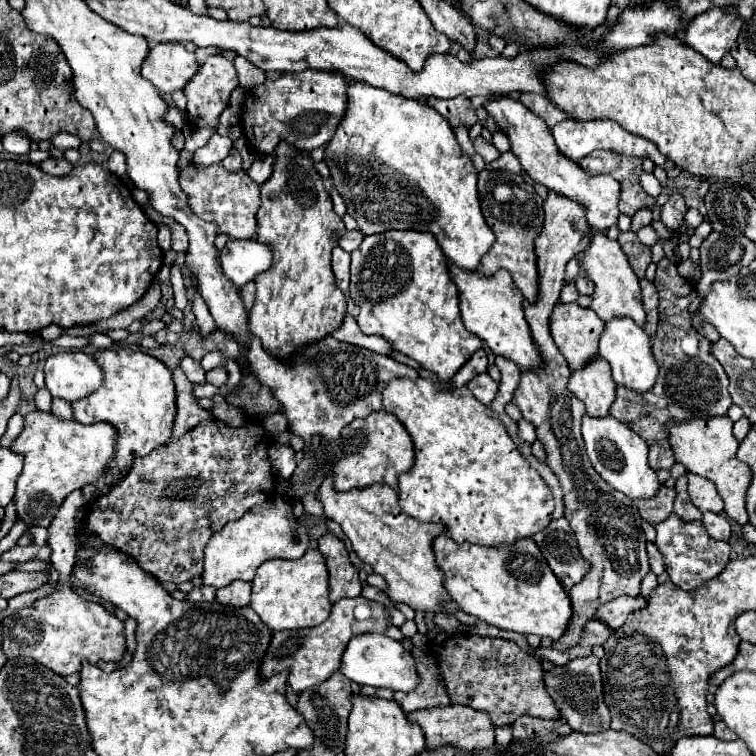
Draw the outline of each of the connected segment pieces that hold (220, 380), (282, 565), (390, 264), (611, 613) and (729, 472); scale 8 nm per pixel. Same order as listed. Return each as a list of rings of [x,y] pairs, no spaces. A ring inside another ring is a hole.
[[[215,367],[205,373],[205,379],[207,379],[207,383],[211,383],[215,387],[223,387],[227,383],[227,371],[223,367]]]
[[[309,549],[301,559],[271,559],[259,567],[255,579],[251,581],[251,603],[249,607],[271,627],[271,631],[285,629],[305,629],[323,623],[329,617],[329,589],[327,589],[327,565],[319,549]]]
[[[385,231],[385,233],[379,233],[379,235],[371,235],[371,237],[365,237],[363,243],[359,245],[359,249],[355,249],[351,253],[351,291],[349,291],[351,299],[359,305],[361,313],[357,317],[357,323],[361,327],[361,331],[365,335],[381,335],[385,341],[389,341],[391,347],[395,347],[395,351],[415,359],[423,369],[435,373],[441,381],[447,381],[447,379],[453,379],[453,375],[467,363],[467,359],[483,347],[483,341],[479,337],[475,337],[473,333],[469,333],[461,321],[461,313],[459,313],[459,291],[455,287],[455,283],[451,281],[449,277],[449,269],[447,269],[447,257],[443,255],[443,251],[439,249],[437,241],[433,239],[431,233],[421,233],[421,231]]]
[[[617,597],[609,603],[603,603],[599,607],[599,611],[595,613],[595,619],[599,619],[601,623],[607,623],[607,627],[611,627],[615,631],[625,623],[629,613],[643,609],[643,607],[645,607],[643,597]]]
[[[727,415],[711,417],[711,419],[695,417],[691,421],[671,421],[667,439],[669,439],[669,445],[673,447],[675,459],[683,463],[687,471],[707,477],[709,481],[715,483],[717,493],[721,495],[725,503],[727,515],[739,525],[749,523],[747,509],[745,509],[745,493],[751,481],[751,471],[747,465],[743,465],[735,457],[739,441],[733,437],[733,421]]]

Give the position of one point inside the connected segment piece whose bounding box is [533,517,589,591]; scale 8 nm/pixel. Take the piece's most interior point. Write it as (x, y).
(557, 542)

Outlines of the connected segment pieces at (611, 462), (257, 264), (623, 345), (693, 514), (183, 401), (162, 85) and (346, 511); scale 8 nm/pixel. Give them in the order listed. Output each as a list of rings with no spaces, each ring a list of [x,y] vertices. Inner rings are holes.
[[[583,415],[581,433],[583,433],[583,441],[585,441],[587,455],[589,455],[593,469],[613,489],[621,491],[629,499],[651,499],[655,495],[655,491],[659,491],[659,481],[655,477],[655,471],[647,463],[649,447],[627,425],[617,421],[613,415],[607,415],[607,417]]]
[[[251,239],[227,241],[221,251],[221,267],[233,285],[243,287],[271,267],[271,249]]]
[[[619,317],[619,319],[611,319],[605,323],[605,329],[599,339],[599,355],[611,365],[613,381],[617,385],[629,387],[637,393],[645,393],[653,387],[657,379],[657,363],[651,353],[651,339],[633,319]]]
[[[679,477],[677,483],[675,483],[675,491],[677,491],[677,497],[675,497],[675,507],[673,511],[685,519],[685,521],[695,521],[695,519],[701,519],[701,511],[689,501],[689,495],[687,495],[687,477]]]
[[[179,367],[173,371],[173,379],[175,379],[175,405],[177,405],[177,413],[175,413],[171,441],[183,437],[197,423],[213,417],[211,411],[201,409],[195,403],[195,397],[191,395],[191,383],[189,383],[189,379],[185,377],[185,373]]]
[[[159,43],[149,49],[141,75],[161,93],[173,93],[183,89],[197,69],[195,55],[189,53],[183,43]]]
[[[329,475],[319,487],[319,501],[325,507],[325,515],[341,525],[357,557],[371,565],[375,573],[385,577],[389,589],[385,591],[393,603],[407,603],[413,609],[435,609],[445,603],[447,609],[457,609],[449,593],[443,587],[443,571],[435,563],[431,543],[435,535],[445,529],[439,523],[421,523],[407,515],[399,507],[397,493],[387,485],[373,485],[361,491],[337,493],[333,491],[333,477]]]

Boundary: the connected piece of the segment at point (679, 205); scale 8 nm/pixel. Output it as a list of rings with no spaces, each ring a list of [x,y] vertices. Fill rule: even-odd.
[[[675,191],[675,193],[669,197],[669,201],[663,205],[663,209],[661,209],[661,221],[663,221],[669,229],[677,231],[679,225],[683,223],[685,213],[687,213],[685,199],[683,199],[683,195],[681,195],[679,191]]]

